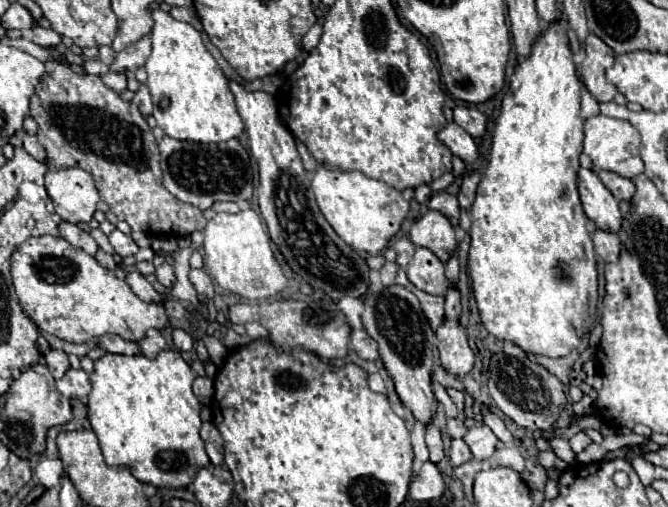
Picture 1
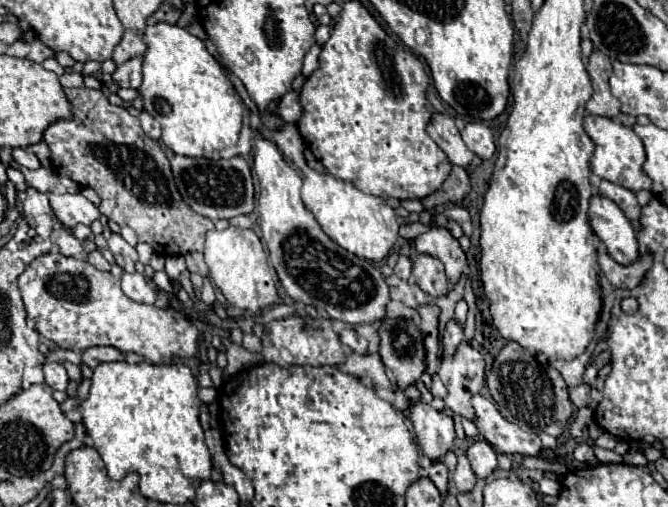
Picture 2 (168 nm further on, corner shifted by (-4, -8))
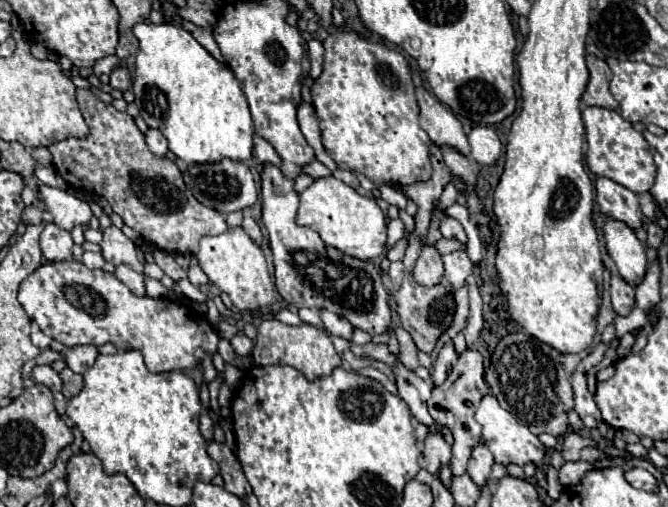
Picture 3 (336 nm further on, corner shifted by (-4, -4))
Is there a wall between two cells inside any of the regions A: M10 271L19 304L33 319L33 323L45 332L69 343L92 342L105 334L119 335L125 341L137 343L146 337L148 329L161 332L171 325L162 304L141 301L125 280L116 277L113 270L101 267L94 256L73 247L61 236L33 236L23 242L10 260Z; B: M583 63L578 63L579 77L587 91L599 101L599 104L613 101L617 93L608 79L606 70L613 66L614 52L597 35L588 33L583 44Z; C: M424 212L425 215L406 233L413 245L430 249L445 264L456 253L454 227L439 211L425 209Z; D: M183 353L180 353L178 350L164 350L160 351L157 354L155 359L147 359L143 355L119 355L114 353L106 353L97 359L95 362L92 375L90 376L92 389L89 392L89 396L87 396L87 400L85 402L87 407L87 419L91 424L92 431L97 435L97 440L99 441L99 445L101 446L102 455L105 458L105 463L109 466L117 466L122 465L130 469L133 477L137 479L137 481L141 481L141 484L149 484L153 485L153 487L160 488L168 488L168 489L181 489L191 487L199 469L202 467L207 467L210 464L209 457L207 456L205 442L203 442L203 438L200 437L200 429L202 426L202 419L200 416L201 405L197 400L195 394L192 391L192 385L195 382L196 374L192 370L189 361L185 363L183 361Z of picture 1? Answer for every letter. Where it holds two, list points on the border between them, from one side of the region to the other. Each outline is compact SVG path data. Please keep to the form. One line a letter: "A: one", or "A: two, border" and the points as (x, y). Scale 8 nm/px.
A: one
B: one
C: one
D: one

